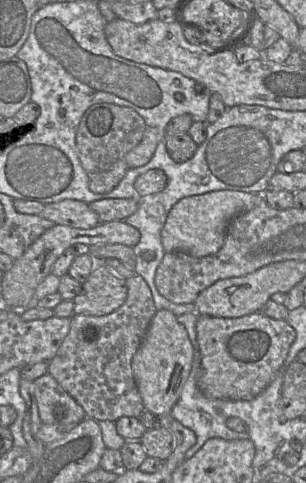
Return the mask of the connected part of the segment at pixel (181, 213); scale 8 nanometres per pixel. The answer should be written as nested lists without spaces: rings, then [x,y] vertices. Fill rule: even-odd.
[[[216,190],[180,199],[170,210],[161,231],[165,252],[183,252],[198,258],[217,253],[224,244],[226,230],[231,220],[253,209],[262,198],[262,194]]]

